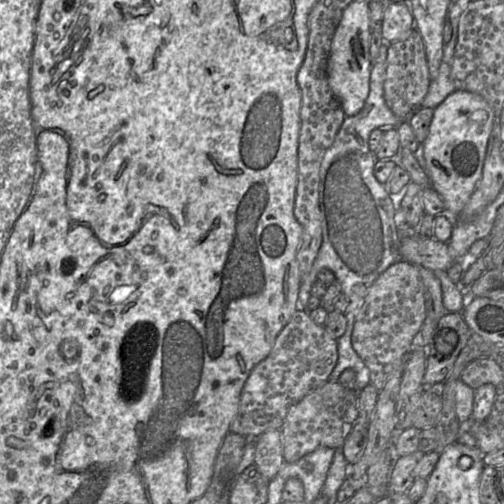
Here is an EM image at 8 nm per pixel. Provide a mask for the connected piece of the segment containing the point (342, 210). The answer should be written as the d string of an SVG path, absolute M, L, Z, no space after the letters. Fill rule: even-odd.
M383 42L370 73L369 94L363 108L354 116L346 116L332 145L327 149L321 166L319 182L319 206L321 211L322 243L310 272L301 279L298 308L305 309L311 296L311 286L321 268L333 272L346 296L348 305L344 312L347 327L337 339L338 357L329 381L337 381L346 369L355 372L355 389L358 393L370 383L369 370L354 351L351 335L356 313L374 281L391 265L400 261L399 237L394 222L395 210L399 210L399 198L388 192L386 186L374 176L377 161L368 144L370 133L377 128L396 128L400 121L384 100L387 54L389 43Z

